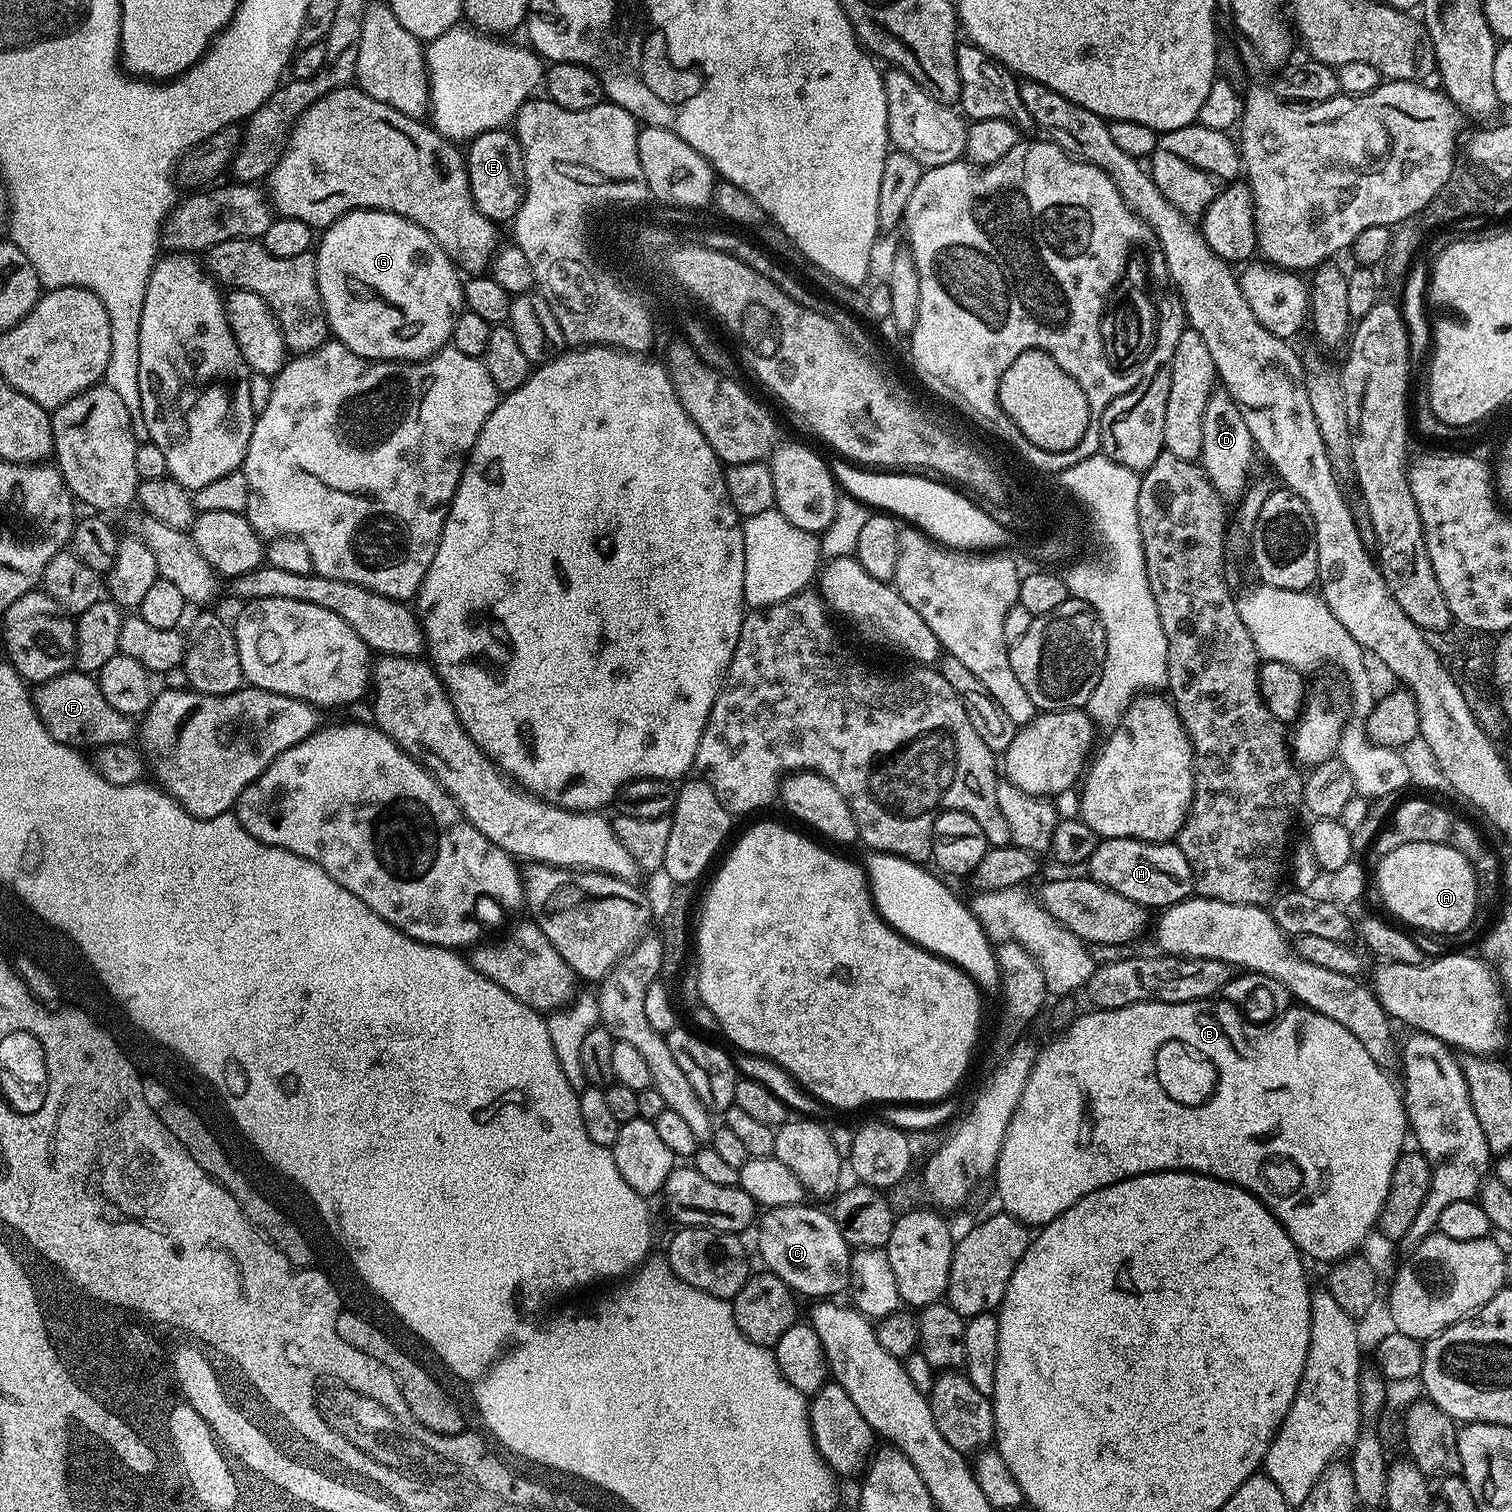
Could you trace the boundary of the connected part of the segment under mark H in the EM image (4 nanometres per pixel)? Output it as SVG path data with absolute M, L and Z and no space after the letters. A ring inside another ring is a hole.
M1104 838L1097 843L1094 854L1090 854L1086 871L1094 882L1149 910L1171 908L1189 899L1194 892L1190 862L1176 842L1151 844L1130 838Z

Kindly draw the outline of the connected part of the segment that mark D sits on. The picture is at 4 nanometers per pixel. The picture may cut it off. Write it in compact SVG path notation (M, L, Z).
M1213 395L1206 408L1202 430L1202 450L1199 463L1218 495L1225 502L1232 502L1247 490L1248 471L1252 468L1252 459L1257 459L1258 456L1250 429L1246 427L1246 422L1242 418L1240 405L1223 395Z

